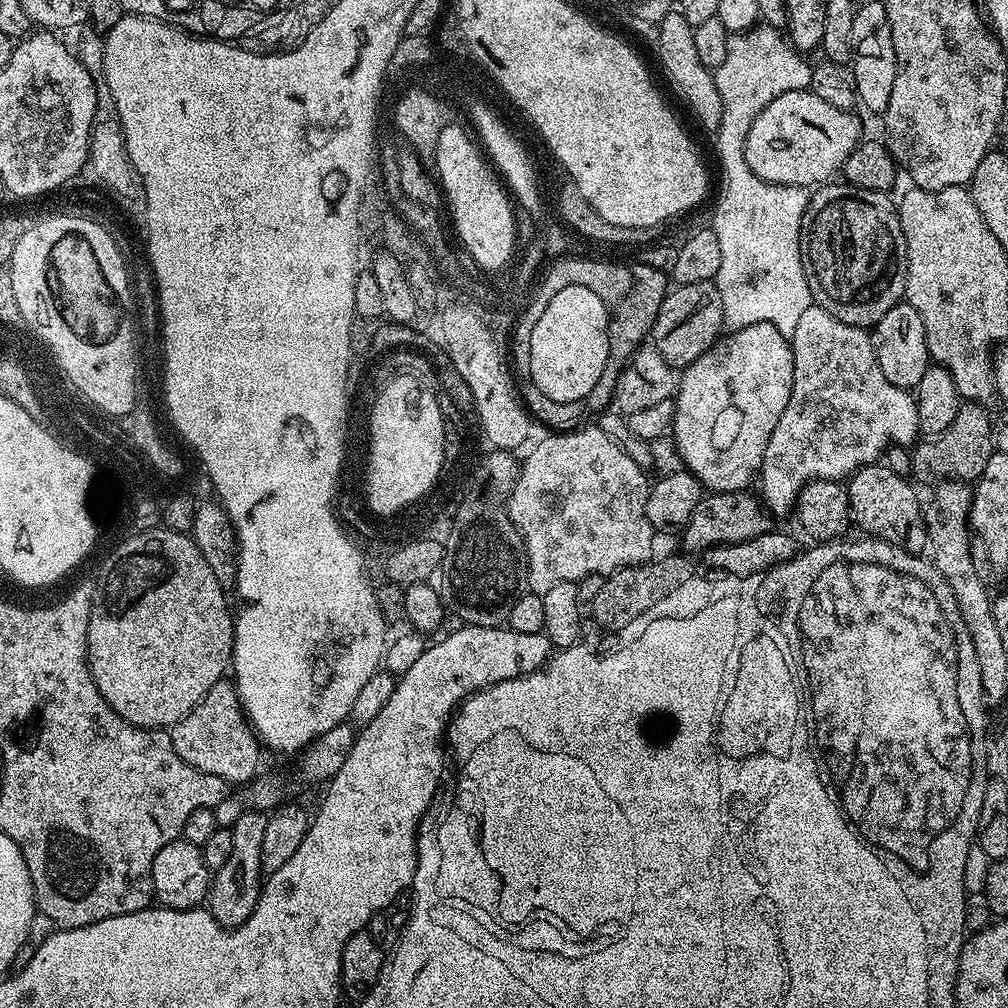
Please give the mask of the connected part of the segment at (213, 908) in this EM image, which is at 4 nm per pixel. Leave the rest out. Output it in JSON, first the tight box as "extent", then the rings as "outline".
{"extent":[206,812,268,928],"outline":[[[246,812],[242,814],[231,827],[232,843],[234,845],[230,850],[230,859],[226,862],[226,866],[222,866],[222,870],[218,870],[210,880],[210,887],[206,897],[206,907],[212,913],[213,918],[218,921],[223,928],[237,928],[242,921],[250,918],[250,914],[254,910],[254,906],[260,897],[261,870],[259,863],[260,855],[262,854],[262,838],[260,837],[266,831],[266,822],[268,816],[263,812]]]}

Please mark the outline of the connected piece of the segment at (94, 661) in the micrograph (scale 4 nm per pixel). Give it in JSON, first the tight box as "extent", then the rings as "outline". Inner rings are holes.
{"extent":[88,526,234,729],"outline":[[[163,526],[149,528],[147,530],[133,531],[133,536],[128,536],[108,557],[104,560],[104,569],[100,572],[100,592],[95,593],[92,602],[92,613],[88,623],[88,669],[106,702],[126,722],[130,722],[139,728],[163,728],[171,729],[202,698],[206,698],[206,690],[214,686],[218,681],[225,679],[232,662],[232,647],[234,646],[234,612],[230,607],[230,600],[224,597],[225,585],[214,578],[214,570],[210,570],[206,558],[202,558],[202,550],[192,540],[191,535],[175,532]]]}

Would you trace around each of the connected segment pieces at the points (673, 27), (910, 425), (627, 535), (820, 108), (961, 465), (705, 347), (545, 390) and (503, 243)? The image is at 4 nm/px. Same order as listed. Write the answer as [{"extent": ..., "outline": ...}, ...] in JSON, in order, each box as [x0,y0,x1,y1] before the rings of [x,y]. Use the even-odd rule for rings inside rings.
[{"extent":[654,10,722,130],"outline":[[[671,10],[666,14],[654,39],[660,68],[672,87],[672,92],[692,111],[692,116],[704,128],[715,130],[722,122],[722,94],[718,94],[713,69],[702,66],[694,43],[694,28],[686,22],[683,11]]]},{"extent":[758,306,920,518],"outline":[[[813,306],[802,310],[790,343],[794,358],[790,402],[786,402],[778,426],[774,426],[774,434],[770,434],[770,442],[766,442],[766,454],[758,473],[763,507],[776,518],[787,512],[789,515],[795,509],[796,499],[811,480],[843,481],[864,465],[877,463],[891,446],[915,445],[920,436],[913,393],[894,386],[894,382],[882,374],[872,337],[865,329],[850,326],[834,318],[834,314]]]},{"extent":[512,426,654,596],"outline":[[[581,426],[576,432],[548,434],[545,440],[533,443],[524,457],[522,474],[512,487],[512,520],[524,539],[526,588],[540,596],[557,582],[579,582],[587,576],[607,578],[617,568],[647,564],[654,556],[654,533],[650,518],[646,518],[650,480],[644,477],[647,476],[645,469],[640,468],[614,438],[602,434],[599,426],[588,427]]]},{"extent":[744,89,862,188],"outline":[[[811,89],[787,91],[763,108],[751,124],[744,143],[744,157],[754,174],[771,184],[812,188],[833,179],[846,158],[861,143],[862,124],[857,113],[832,106]]]},{"extent":[911,402,994,482],"outline":[[[964,402],[961,403],[958,414],[950,426],[941,436],[935,438],[924,438],[911,449],[912,473],[917,481],[932,480],[940,482],[945,478],[955,478],[965,482],[975,482],[986,470],[986,462],[994,454],[992,447],[992,434],[994,431],[994,420],[988,417],[988,412],[983,403]]]},{"extent":[650,280,724,370],"outline":[[[707,280],[706,282],[677,285],[664,296],[662,306],[659,307],[658,317],[652,324],[650,340],[662,354],[662,358],[666,359],[668,365],[674,370],[683,370],[692,365],[719,341],[724,325],[721,295],[718,294],[715,281]]]},{"extent":[532,284,610,402],"outline":[[[576,284],[566,286],[562,294],[550,298],[550,306],[538,318],[532,335],[532,370],[538,379],[538,390],[554,402],[584,400],[594,390],[598,378],[604,376],[610,342],[608,321],[610,308],[604,300]]]},{"extent":[434,128,516,272],"outline":[[[448,128],[444,136],[438,138],[434,159],[435,175],[450,213],[450,224],[455,235],[460,235],[465,250],[472,255],[472,260],[478,267],[496,272],[507,266],[508,259],[516,248],[516,220],[512,217],[514,204],[501,181],[494,175],[493,169],[486,163],[477,141],[469,134],[470,132]]]}]

